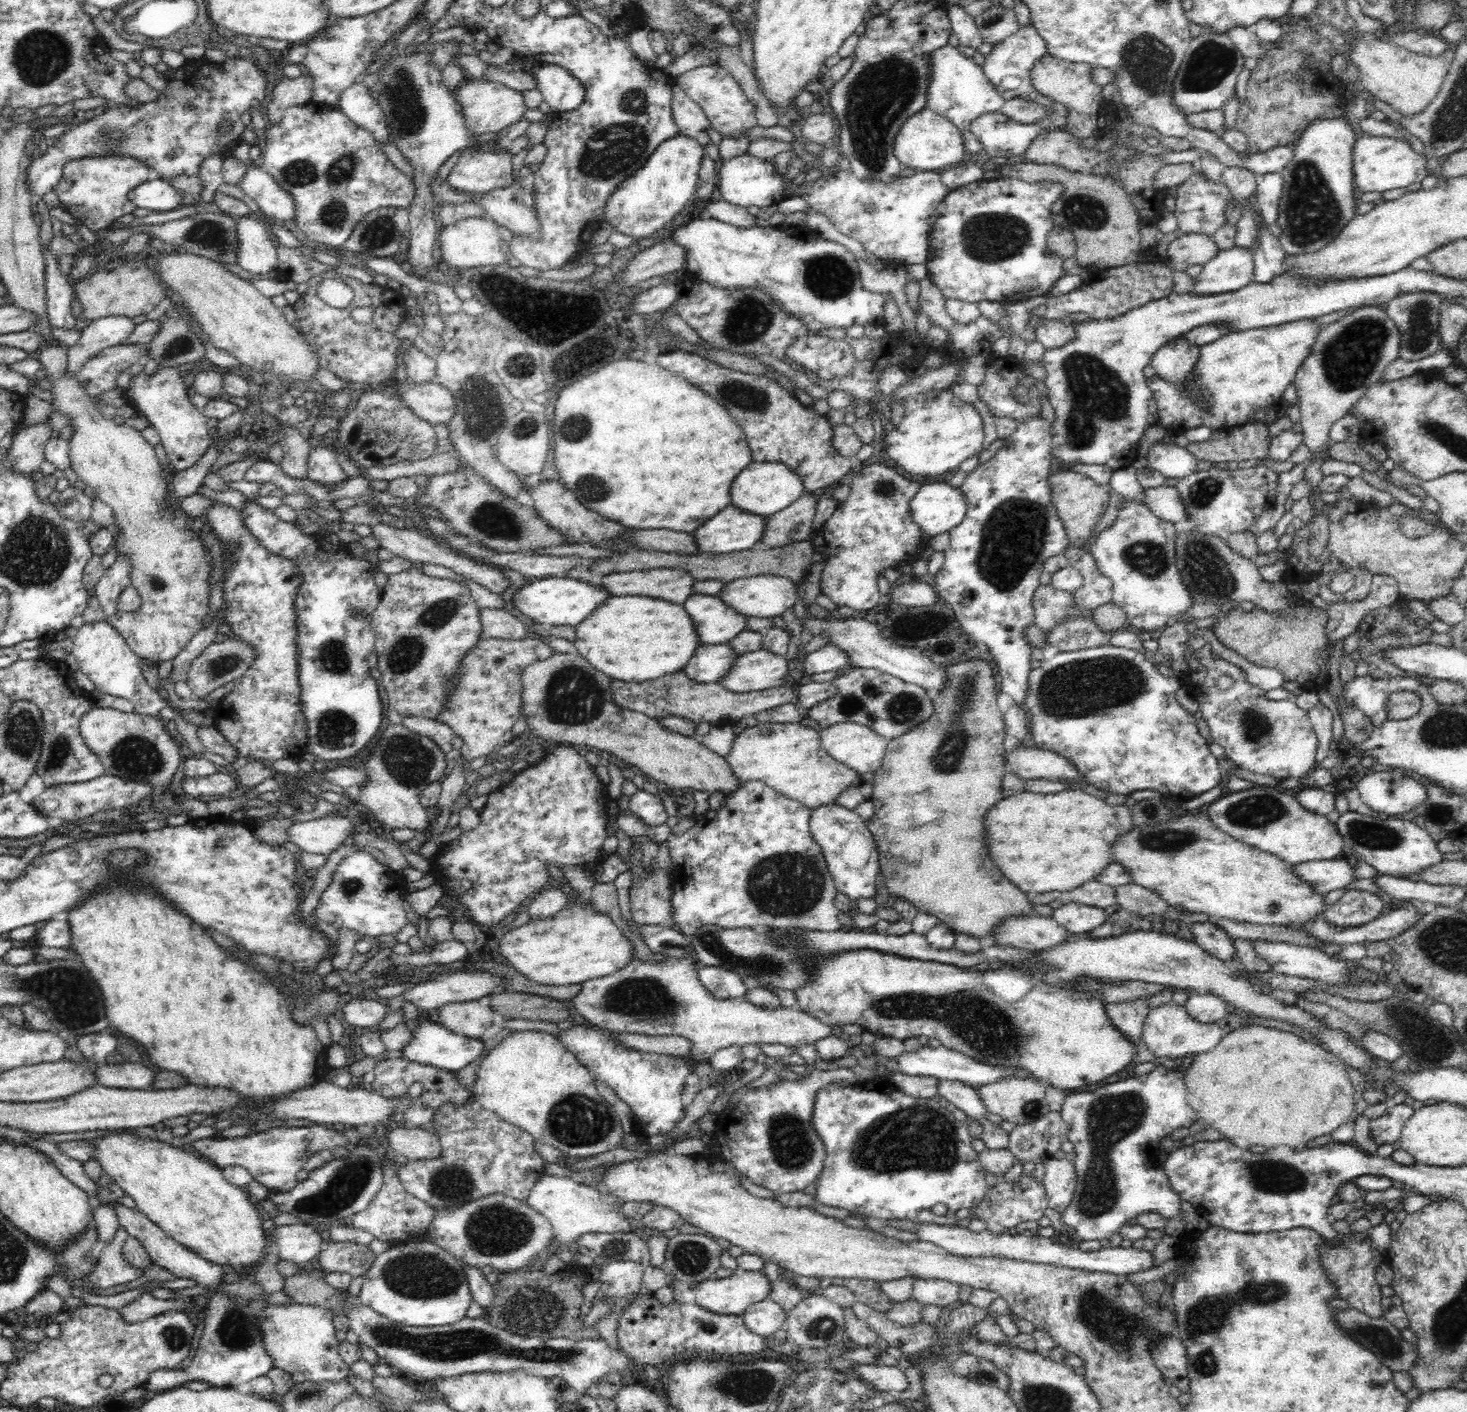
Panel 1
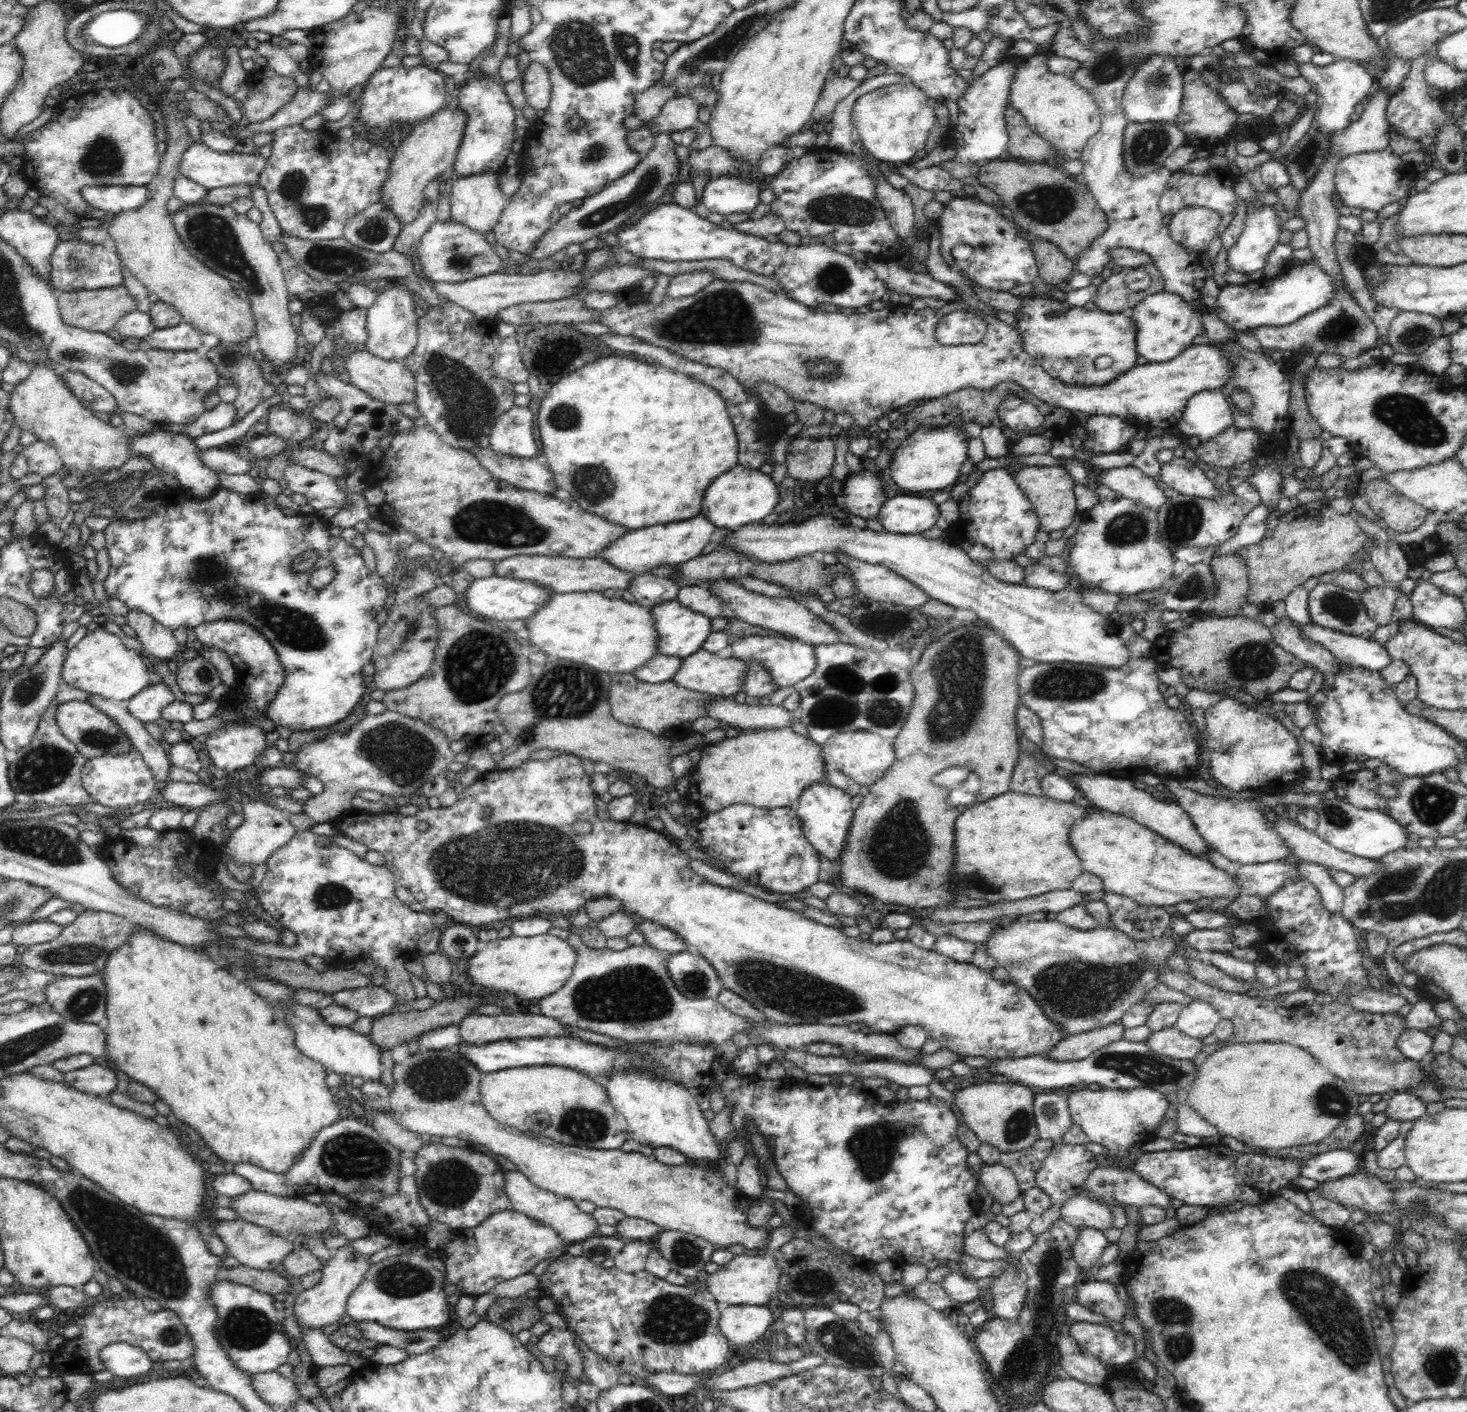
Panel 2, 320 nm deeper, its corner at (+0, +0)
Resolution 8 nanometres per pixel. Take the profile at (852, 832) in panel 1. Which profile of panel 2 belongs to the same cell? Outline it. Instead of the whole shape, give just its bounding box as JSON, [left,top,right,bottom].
[795,782,855,864]

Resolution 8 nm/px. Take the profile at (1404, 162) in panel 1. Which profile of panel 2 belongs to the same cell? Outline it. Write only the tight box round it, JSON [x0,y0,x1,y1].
[1335,147,1418,214]

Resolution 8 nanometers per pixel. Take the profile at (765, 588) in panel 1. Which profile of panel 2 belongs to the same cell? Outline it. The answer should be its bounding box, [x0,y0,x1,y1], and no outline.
[676,585,725,619]

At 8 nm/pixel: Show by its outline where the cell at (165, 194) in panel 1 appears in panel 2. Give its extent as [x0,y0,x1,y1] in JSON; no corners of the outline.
[82,186,148,216]

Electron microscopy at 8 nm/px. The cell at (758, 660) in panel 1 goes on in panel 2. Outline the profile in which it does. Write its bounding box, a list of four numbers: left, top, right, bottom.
[671,649,749,699]

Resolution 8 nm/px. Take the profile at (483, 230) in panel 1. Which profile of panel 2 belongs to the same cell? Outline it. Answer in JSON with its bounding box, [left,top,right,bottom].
[449,172,508,237]

